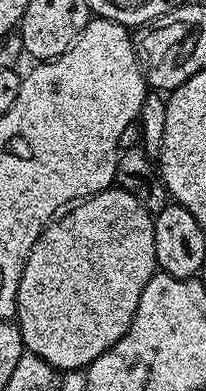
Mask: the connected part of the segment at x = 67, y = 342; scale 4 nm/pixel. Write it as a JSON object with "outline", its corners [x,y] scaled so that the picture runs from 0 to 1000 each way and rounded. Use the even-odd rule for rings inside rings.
{"outline":[[[529,481],[471,496],[442,496],[427,506],[364,519],[325,542],[296,545],[286,555],[238,568],[233,581],[204,593],[204,604],[184,604],[184,614],[117,678],[107,716],[87,726],[78,826],[97,834],[97,864],[117,872],[117,893],[131,903],[223,921],[223,931],[243,931],[277,951],[403,949],[456,921],[476,921],[476,910],[495,910],[495,900],[515,900],[553,877],[592,870],[592,859],[621,847],[650,818],[670,767],[689,767],[689,737],[709,737],[709,726],[767,691],[748,655],[748,573],[738,563],[743,550],[723,547],[709,532],[689,532],[689,522],[670,522],[670,512],[650,512],[650,501],[631,501],[631,491],[578,481]]]}

